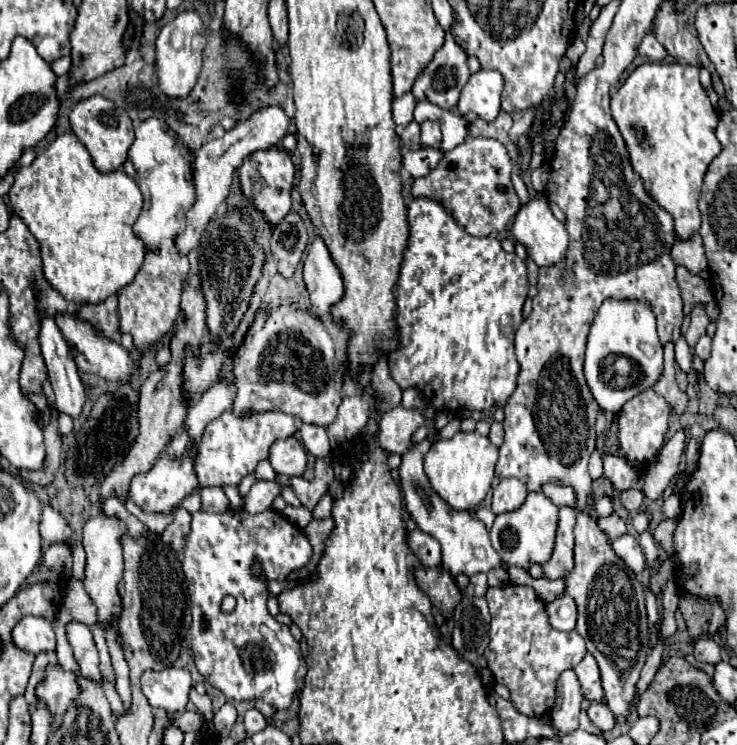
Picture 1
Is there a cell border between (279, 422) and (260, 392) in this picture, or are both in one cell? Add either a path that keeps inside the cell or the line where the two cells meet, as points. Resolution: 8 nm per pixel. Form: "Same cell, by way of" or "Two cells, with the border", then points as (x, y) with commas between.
Two cells, with the border (231, 410), (236, 417), (249, 417), (257, 412), (281, 411), (282, 413), (293, 415), (299, 423)

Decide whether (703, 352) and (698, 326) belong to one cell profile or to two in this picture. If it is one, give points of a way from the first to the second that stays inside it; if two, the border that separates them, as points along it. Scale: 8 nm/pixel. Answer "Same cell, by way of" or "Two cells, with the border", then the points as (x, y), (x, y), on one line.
Two cells, with the border (693, 348), (696, 346), (698, 339), (702, 335), (707, 334)

